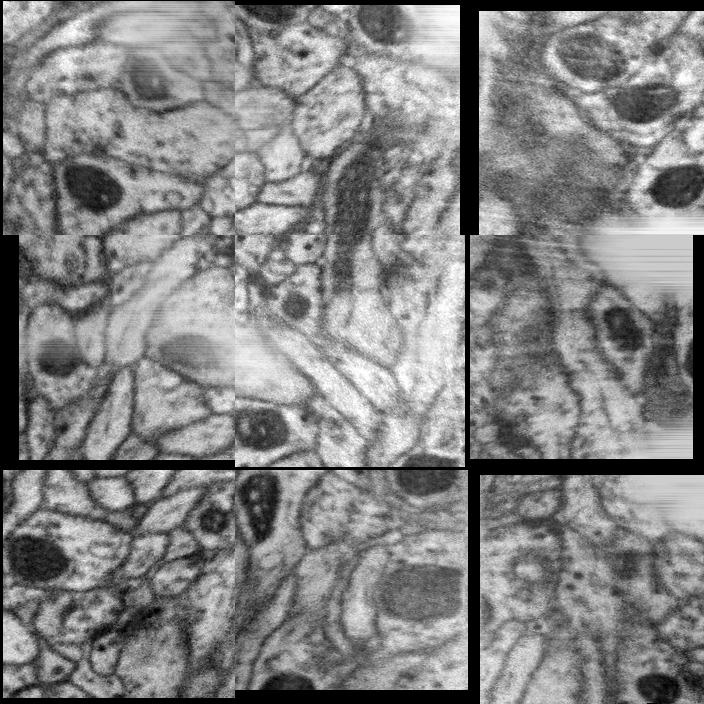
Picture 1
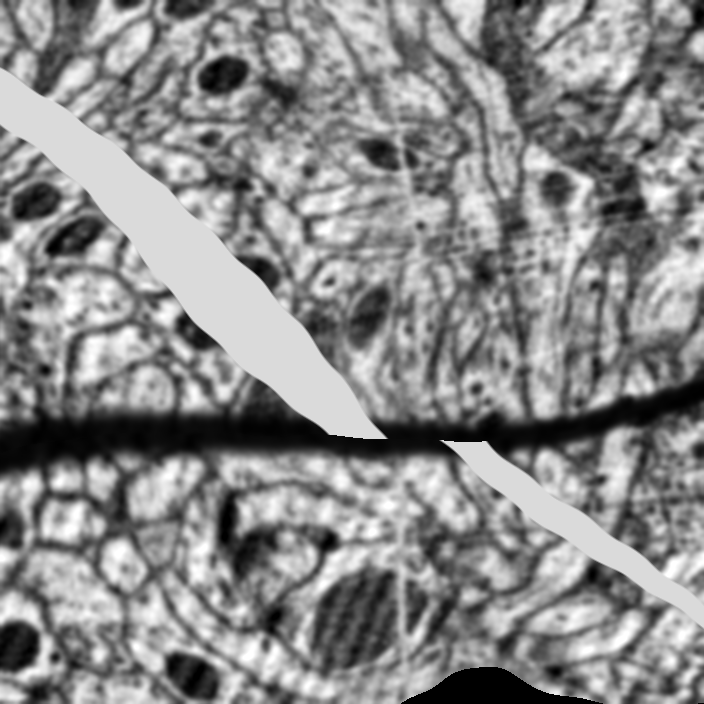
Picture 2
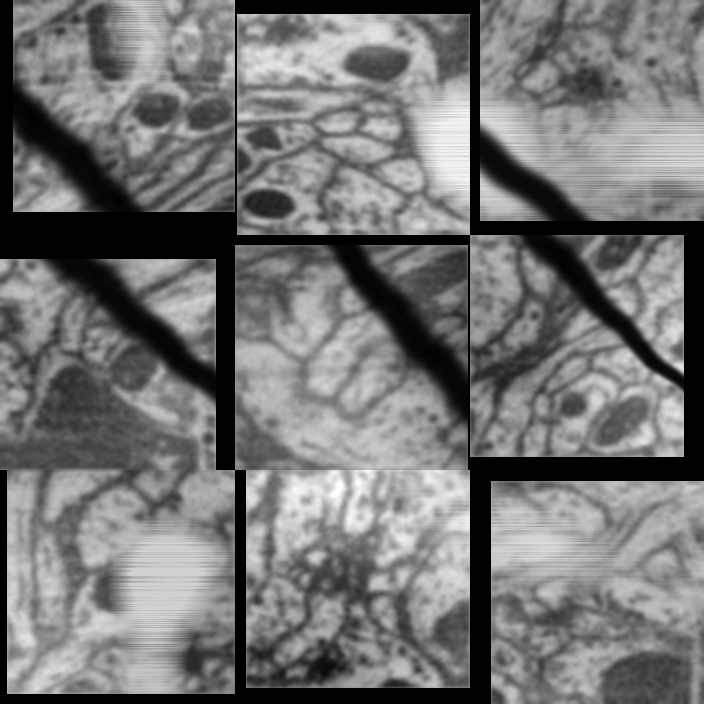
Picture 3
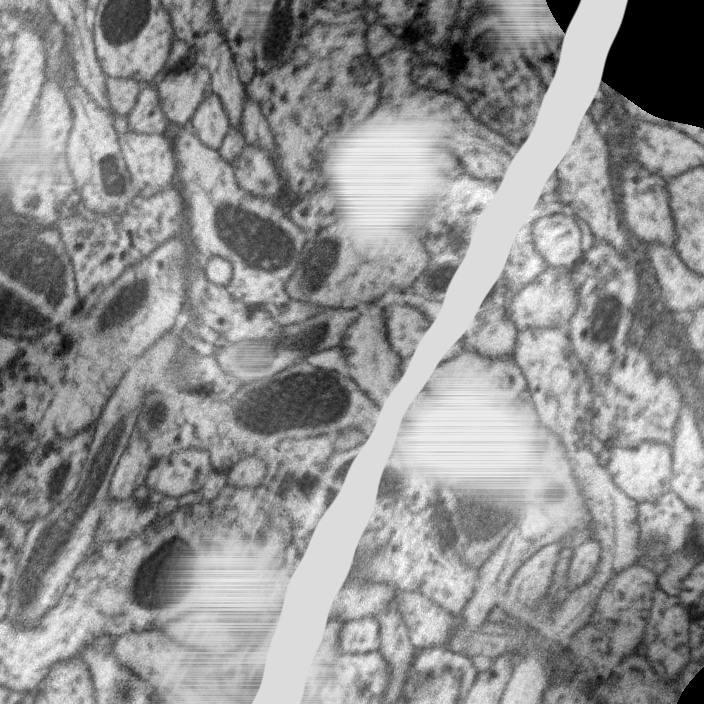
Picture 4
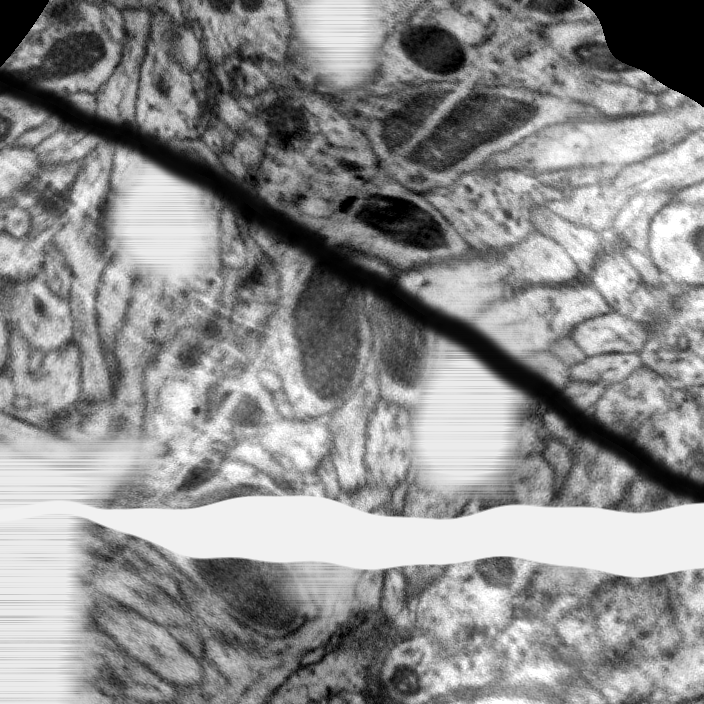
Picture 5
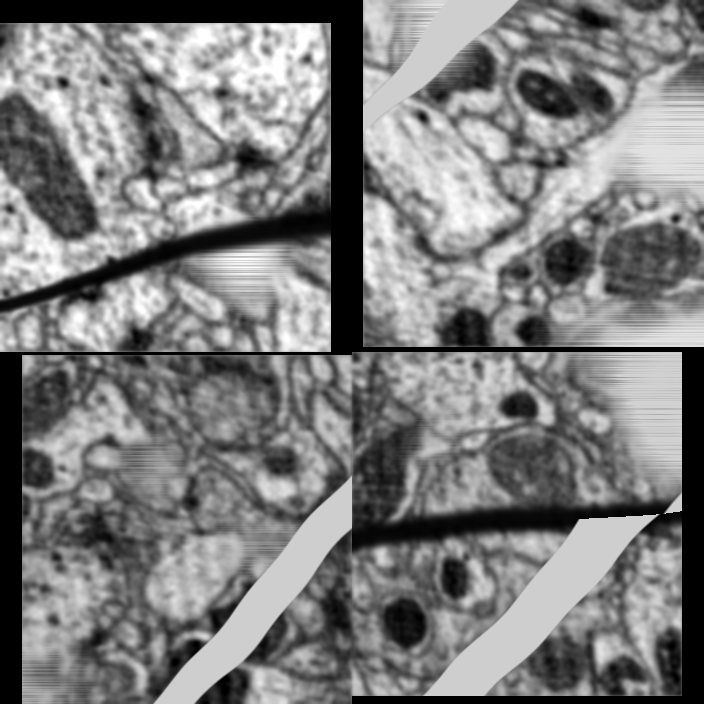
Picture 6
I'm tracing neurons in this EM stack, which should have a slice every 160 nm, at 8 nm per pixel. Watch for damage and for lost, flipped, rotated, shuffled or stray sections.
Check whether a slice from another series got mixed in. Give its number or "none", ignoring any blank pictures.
6

